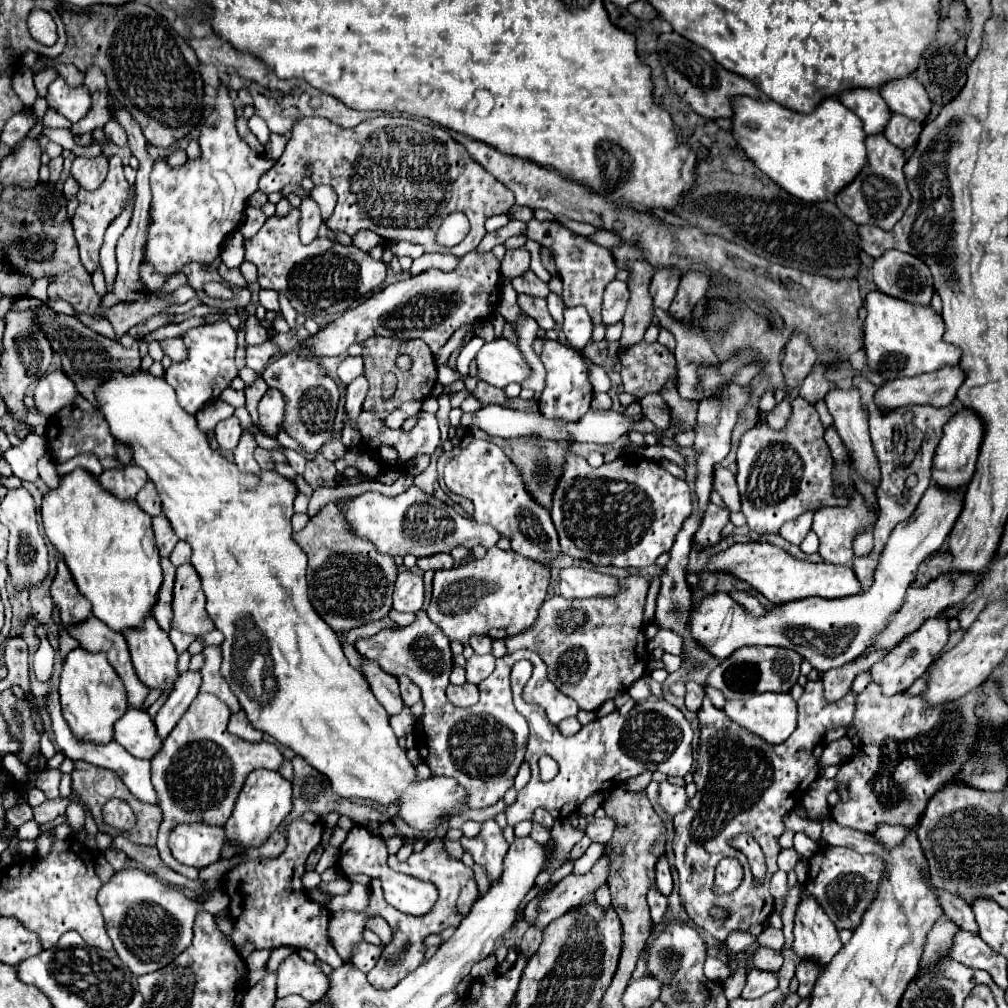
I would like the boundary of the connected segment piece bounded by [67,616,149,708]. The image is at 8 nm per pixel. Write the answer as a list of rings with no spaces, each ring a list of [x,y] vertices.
[[[89,616],[79,624],[71,624],[67,632],[79,642],[81,648],[85,646],[91,652],[107,652],[111,666],[117,668],[117,672],[121,674],[121,680],[129,696],[129,704],[133,708],[143,708],[149,688],[145,688],[145,684],[141,684],[141,680],[137,678],[125,636],[121,632],[117,634],[115,630],[109,630],[101,620],[95,620],[95,616]]]

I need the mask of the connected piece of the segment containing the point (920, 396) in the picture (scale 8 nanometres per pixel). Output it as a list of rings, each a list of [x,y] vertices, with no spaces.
[[[947,366],[937,372],[919,374],[913,378],[899,378],[885,382],[875,392],[875,404],[881,410],[895,410],[903,406],[949,406],[963,384],[963,370]]]

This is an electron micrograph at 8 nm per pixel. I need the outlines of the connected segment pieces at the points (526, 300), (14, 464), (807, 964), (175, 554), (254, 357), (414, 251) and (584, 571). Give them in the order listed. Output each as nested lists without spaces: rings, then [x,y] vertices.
[[[519,294],[517,296],[517,302],[519,302],[519,308],[537,320],[537,324],[543,328],[543,330],[551,330],[555,326],[555,320],[551,318],[549,310],[547,310],[547,302],[543,298],[535,298],[535,296],[527,296],[527,294]]]
[[[29,434],[19,448],[5,450],[5,460],[11,464],[13,474],[21,480],[37,480],[37,462],[43,456],[43,438]]]
[[[803,958],[799,964],[797,964],[797,970],[795,970],[795,978],[799,980],[799,990],[797,994],[801,998],[807,998],[811,994],[811,988],[817,980],[817,976],[821,974],[821,966],[815,962],[815,960],[807,960]]]
[[[177,542],[177,546],[173,548],[173,552],[171,552],[171,556],[169,556],[169,560],[175,564],[175,566],[181,566],[181,564],[185,564],[185,562],[189,562],[189,558],[191,558],[191,546],[187,544],[187,542]]]
[[[265,342],[259,346],[247,346],[247,366],[251,370],[255,370],[257,374],[263,374],[263,368],[267,366],[267,362],[271,360],[271,356],[277,352],[279,348],[273,342]]]
[[[389,242],[387,248],[389,248],[397,258],[401,258],[401,256],[409,256],[409,258],[413,258],[413,260],[419,258],[419,256],[423,256],[423,252],[425,252],[423,246],[419,246],[419,244],[411,244],[411,242]]]
[[[563,568],[559,582],[561,596],[567,600],[577,598],[613,598],[619,594],[619,578],[601,574],[589,568]]]

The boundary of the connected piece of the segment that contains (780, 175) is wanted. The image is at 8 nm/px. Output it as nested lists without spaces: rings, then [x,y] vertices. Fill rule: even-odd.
[[[735,96],[731,100],[733,116],[731,116],[731,134],[741,144],[743,152],[753,160],[753,164],[769,176],[775,184],[779,184],[785,192],[801,200],[829,200],[847,186],[857,174],[859,168],[867,162],[865,154],[865,132],[859,116],[855,116],[849,108],[843,108],[837,98],[823,98],[811,112],[799,114],[781,104],[775,104],[771,98],[749,98]]]

